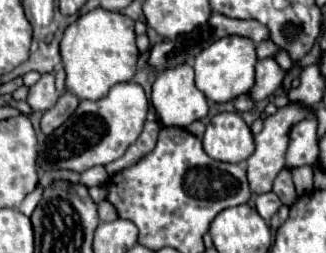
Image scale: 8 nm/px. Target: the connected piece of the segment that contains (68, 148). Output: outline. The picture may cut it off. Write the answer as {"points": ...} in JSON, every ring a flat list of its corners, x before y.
{"points":[[135,82,115,84,109,94,97,102,83,100,71,118,61,124,53,134,45,138,37,154,37,166,45,172,53,170,75,170,83,172,93,166,105,166,123,156,123,152,139,138,145,116,147,116,147,96,143,88]]}

